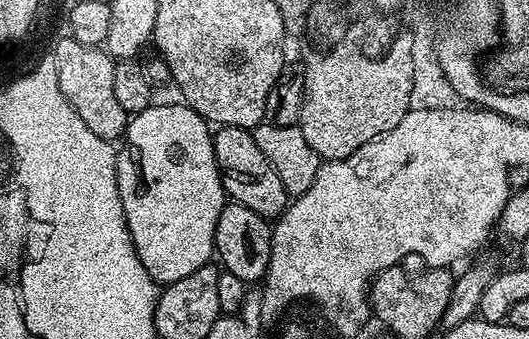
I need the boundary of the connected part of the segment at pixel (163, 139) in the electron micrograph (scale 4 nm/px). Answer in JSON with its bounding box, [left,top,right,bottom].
[117,102,227,286]

